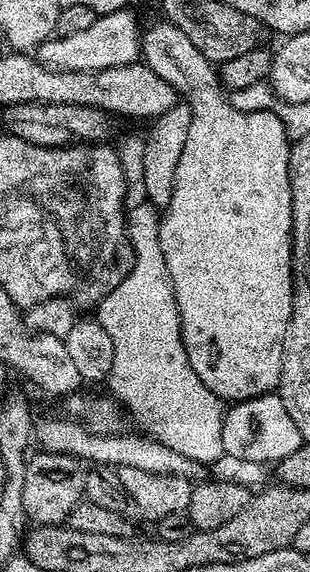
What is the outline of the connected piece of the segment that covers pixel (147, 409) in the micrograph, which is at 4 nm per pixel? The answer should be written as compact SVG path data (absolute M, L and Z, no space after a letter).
M148 201L133 204L129 208L125 220L126 236L130 244L136 243L132 248L132 267L121 284L114 285L114 289L106 293L94 311L96 322L106 329L114 345L114 365L110 365L106 387L121 408L145 427L143 430L149 436L174 449L174 453L182 453L187 459L193 459L198 465L212 465L224 454L222 425L226 403L210 393L210 389L198 381L198 373L190 369L190 357L186 357L180 332L178 301L174 297L174 285L166 269L166 257L162 257L160 217L159 208Z

